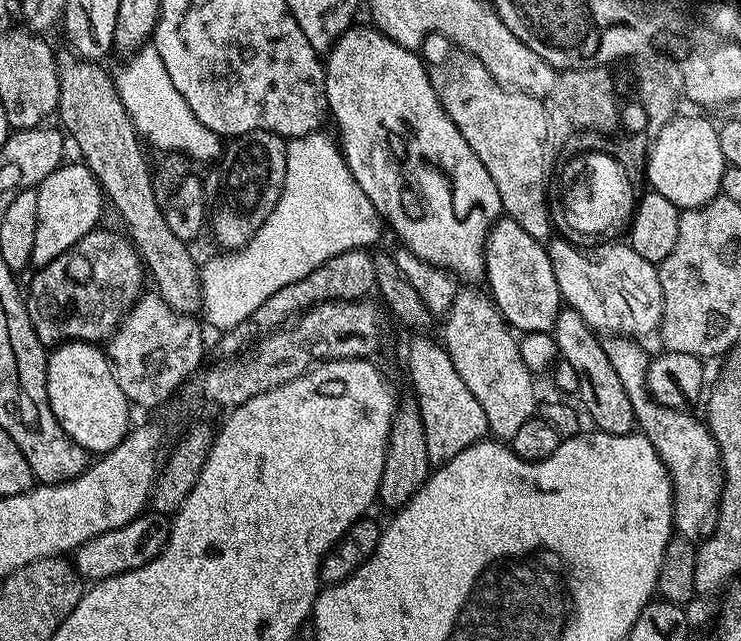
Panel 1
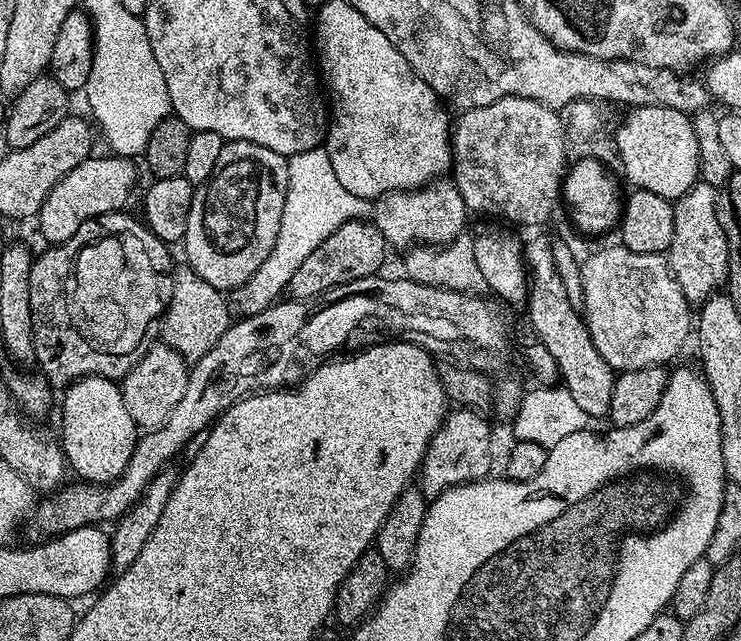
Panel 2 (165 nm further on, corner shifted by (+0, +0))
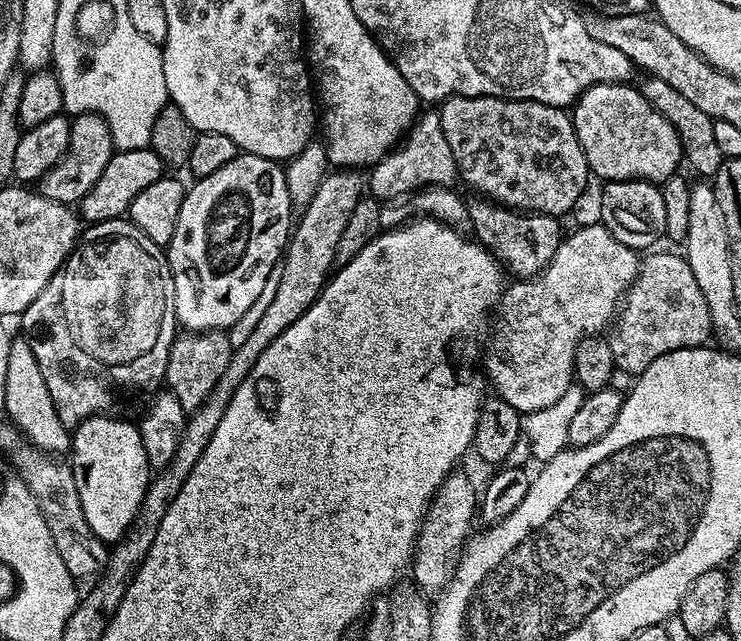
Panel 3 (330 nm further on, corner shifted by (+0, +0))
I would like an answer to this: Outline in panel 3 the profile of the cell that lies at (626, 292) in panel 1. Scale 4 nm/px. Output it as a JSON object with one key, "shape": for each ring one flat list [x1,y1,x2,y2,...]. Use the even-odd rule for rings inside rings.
{"shape":[[655,252,639,261,636,281,628,287,611,329,614,362,621,373,644,372,654,358,662,358,662,354,674,350,707,345,713,335,706,298,698,288,687,259,672,252]]}

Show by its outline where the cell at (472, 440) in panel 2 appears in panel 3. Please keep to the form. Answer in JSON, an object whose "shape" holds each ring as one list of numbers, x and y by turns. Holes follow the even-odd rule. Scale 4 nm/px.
{"shape":[[463,470,451,472,444,480,444,486,436,492,432,505,428,507,428,519,420,531,416,542,414,559,410,565,410,574,416,586,429,598,439,597,447,590,460,565,460,555,464,546,473,535,472,523,478,520,478,488]]}

